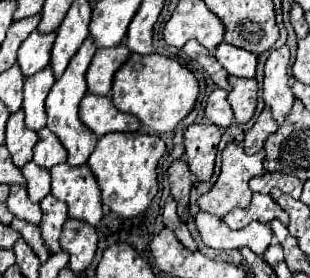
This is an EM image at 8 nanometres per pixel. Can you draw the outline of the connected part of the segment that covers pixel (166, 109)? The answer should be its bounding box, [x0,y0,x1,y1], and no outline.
[112,54,198,134]

